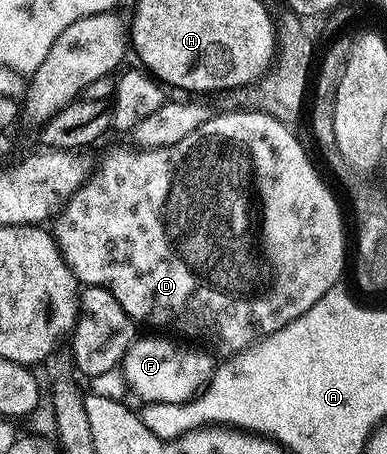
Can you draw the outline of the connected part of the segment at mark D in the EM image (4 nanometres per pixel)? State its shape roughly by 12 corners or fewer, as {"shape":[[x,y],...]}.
{"shape":[[289,124],[108,158],[52,225],[83,286],[230,359],[348,265]]}

